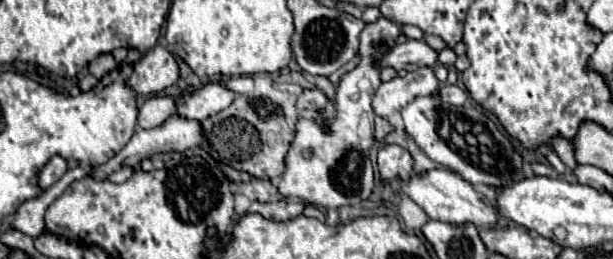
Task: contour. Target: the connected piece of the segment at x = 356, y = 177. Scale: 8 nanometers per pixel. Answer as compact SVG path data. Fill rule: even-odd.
M378 17L374 23L368 23L360 33L358 47L358 65L340 77L336 85L334 115L324 115L318 111L316 117L306 119L298 117L296 133L288 147L284 159L284 173L276 185L278 193L286 199L302 199L308 205L316 207L342 207L342 205L360 205L366 201L374 187L374 171L368 157L370 147L374 145L374 111L372 111L372 93L380 85L380 59L396 47L396 39L402 33L402 25Z

